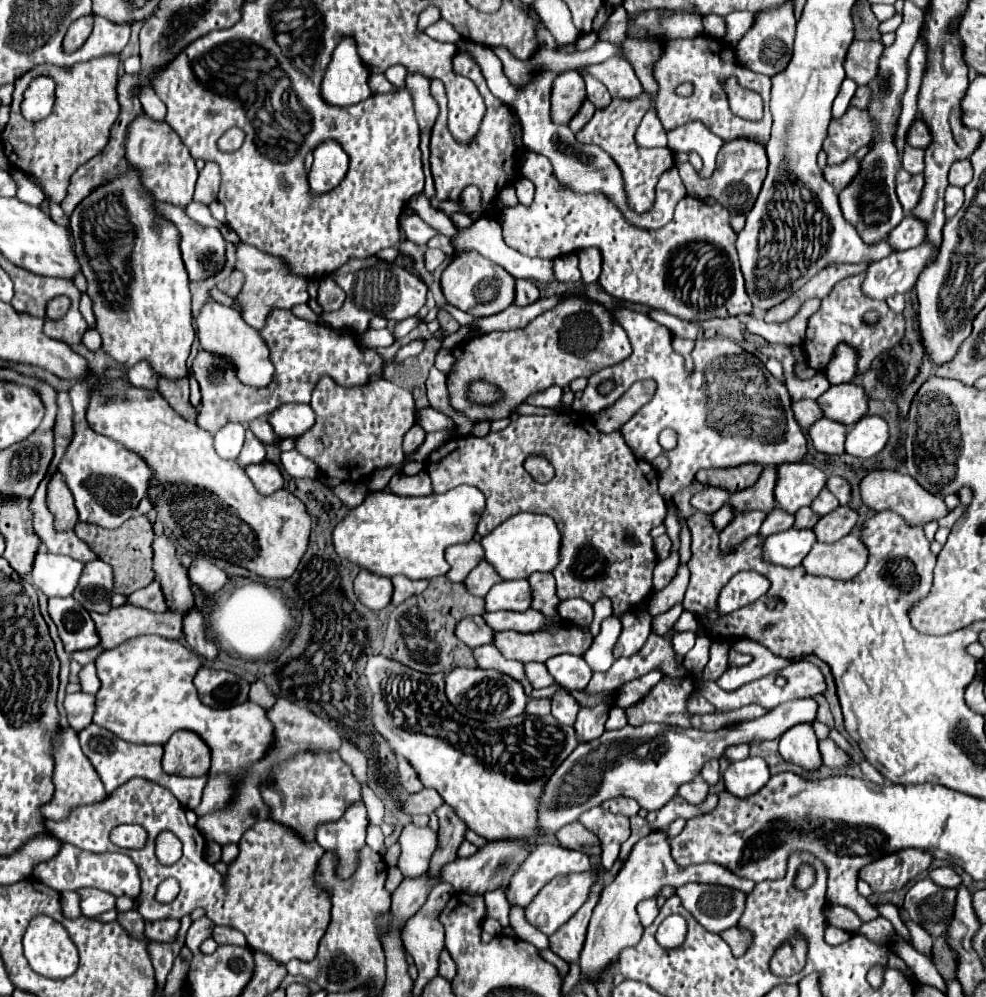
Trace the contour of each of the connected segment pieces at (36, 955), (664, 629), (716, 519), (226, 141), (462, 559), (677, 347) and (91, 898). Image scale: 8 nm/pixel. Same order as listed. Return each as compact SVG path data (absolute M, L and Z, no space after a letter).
M46 915L30 921L24 935L24 957L44 977L68 977L78 967L78 951L66 929L54 926Z
M680 602L666 613L654 617L652 620L652 630L656 631L656 633L660 636L665 636L678 620L683 610L683 605Z
M722 505L722 509L718 509L718 513L714 513L712 515L712 523L714 523L714 529L718 529L718 531L722 531L728 523L730 523L730 519L734 517L734 513L732 513L732 509L730 509L730 505Z
M236 127L226 131L218 140L218 148L222 151L227 151L229 149L238 150L245 139L245 134L241 129Z
M478 541L454 545L446 549L446 561L450 565L450 571L446 573L446 577L454 583L460 583L466 579L470 569L474 569L474 565L482 561L482 547Z
M674 337L674 339L672 339L672 347L674 347L674 351L676 351L676 353L680 353L680 355L688 357L688 355L690 355L690 351L692 351L692 347L694 347L694 341Z
M78 889L80 895L80 907L82 907L82 915L86 917L96 917L104 911L114 909L114 897L110 897L110 893L102 893L98 889Z

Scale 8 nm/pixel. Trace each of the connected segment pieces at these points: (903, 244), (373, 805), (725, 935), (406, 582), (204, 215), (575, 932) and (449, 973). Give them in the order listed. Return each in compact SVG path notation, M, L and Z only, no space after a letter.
M906 215L902 219L902 223L890 231L888 235L888 245L894 249L894 251L906 251L906 249L912 249L916 245L922 243L922 239L926 237L926 227L922 221L916 221L914 217Z
M362 787L362 799L368 809L368 821L374 825L382 825L384 821L384 803L372 793L372 789Z
M730 927L730 929L722 931L720 935L722 935L722 939L724 939L724 941L730 945L732 953L734 953L736 957L738 957L738 955L742 955L742 953L748 949L748 945L752 943L752 933L750 933L748 929Z
M394 575L394 577L392 577L392 585L394 585L392 605L400 605L400 603L406 601L408 597L422 593L422 591L428 587L428 581L426 581L426 579L412 581L412 579L404 577L404 575Z
M192 201L192 203L186 207L186 215L188 215L192 221L196 221L198 225L202 225L202 227L216 227L216 229L222 227L222 223L218 223L218 221L212 217L210 209L208 209L206 205L202 205L202 203L196 203L196 201Z
M592 865L590 871L596 875L596 885L590 889L590 897L586 899L586 905L582 905L582 909L578 909L578 913L550 937L550 949L568 963L572 963L572 961L576 963L580 957L588 921L600 899L602 889L604 889L604 869Z
M446 947L442 949L438 963L440 963L440 969L438 969L438 973L440 973L442 977L446 977L448 981L452 981L452 977L456 975L456 965L454 965L454 961L452 961L450 953L446 953Z

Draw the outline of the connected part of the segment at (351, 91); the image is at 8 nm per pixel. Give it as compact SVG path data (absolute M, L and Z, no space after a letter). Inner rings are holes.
M344 37L338 43L338 47L334 49L330 67L322 81L324 101L330 105L348 107L348 105L356 105L358 101L368 99L372 95L372 91L368 87L368 77L370 77L370 67L366 67L366 63L362 63L362 59L358 57L358 45L354 45L354 37Z

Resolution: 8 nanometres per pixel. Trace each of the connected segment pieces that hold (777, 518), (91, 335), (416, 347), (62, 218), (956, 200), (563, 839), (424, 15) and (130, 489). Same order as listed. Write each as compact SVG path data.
M774 507L768 515L766 515L766 521L762 523L762 529L760 529L760 535L762 537L768 537L768 535L774 535L778 531L786 531L790 529L794 523L794 517L778 507Z
M88 329L88 331L84 333L84 337L82 337L82 343L84 343L90 351L98 351L102 339L100 339L100 335L98 335L96 329Z
M418 339L409 344L403 345L396 354L396 361L403 361L404 359L420 354L424 349L424 340Z
M45 194L45 197L50 201L49 203L49 209L50 209L50 217L54 222L56 222L59 225L65 226L69 232L71 232L69 227L69 217L65 215L64 211L62 210L61 206L59 204L56 204L50 200L50 197Z
M948 185L944 201L946 201L946 217L952 217L962 207L962 203L964 203L964 191L958 189L958 187Z
M578 821L562 827L556 833L556 839L566 849L582 851L586 855L598 855L600 853L600 841L598 841L598 837L594 833L590 833L588 829L584 829Z
M429 6L420 14L418 20L418 31L424 31L426 27L432 25L434 21L440 19L440 12L436 7Z
M76 383L68 391L70 403L74 409L74 435L70 445L66 447L66 453L58 465L58 471L64 475L66 485L74 495L78 519L106 527L106 529L116 529L134 515L140 499L146 495L150 469L136 453L128 451L126 447L122 447L120 443L108 437L96 435L88 427L84 417L90 401L88 393L90 393L90 387L84 383L80 385Z

